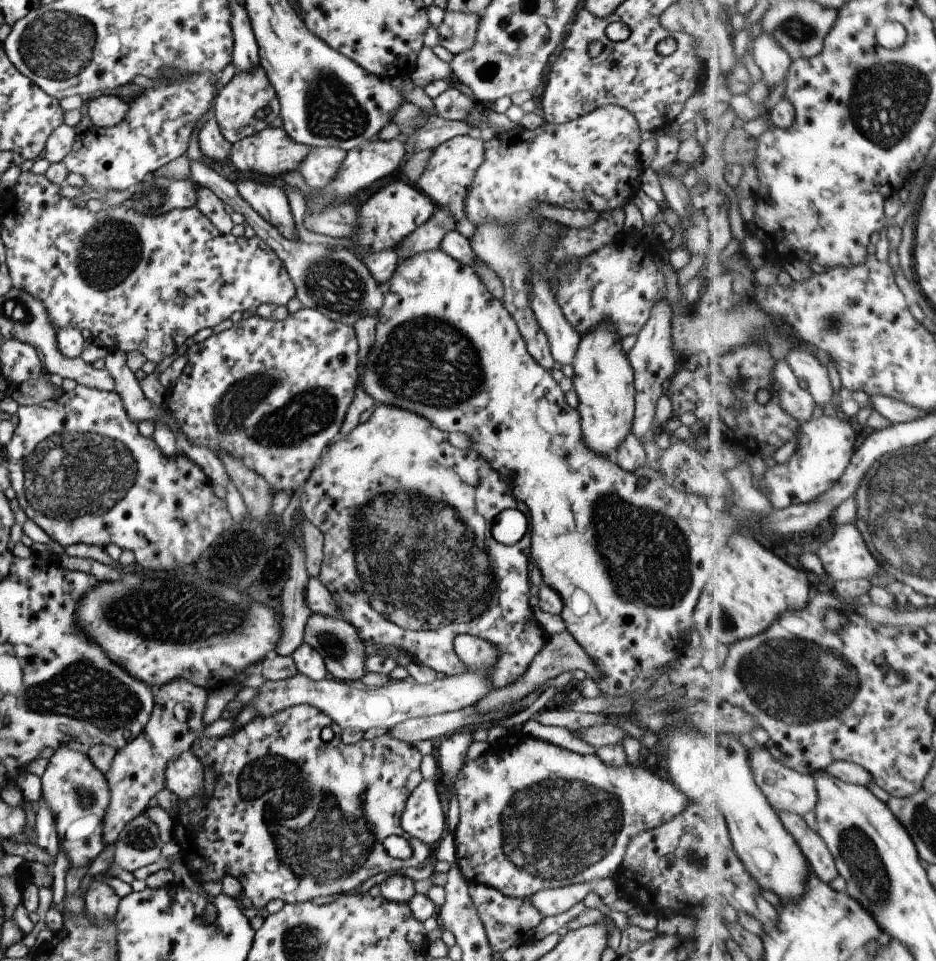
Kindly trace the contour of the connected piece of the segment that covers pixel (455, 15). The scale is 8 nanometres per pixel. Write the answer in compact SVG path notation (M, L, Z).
M443 11L443 18L436 28L438 44L452 55L469 50L475 42L479 17L477 14Z

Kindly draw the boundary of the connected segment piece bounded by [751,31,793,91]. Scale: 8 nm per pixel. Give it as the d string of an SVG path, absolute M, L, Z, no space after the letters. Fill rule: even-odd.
M761 32L753 40L751 53L769 91L786 78L793 60L771 34Z

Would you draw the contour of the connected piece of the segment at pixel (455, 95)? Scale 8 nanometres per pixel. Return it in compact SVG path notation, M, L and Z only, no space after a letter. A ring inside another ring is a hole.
M449 87L432 100L437 117L450 121L464 121L473 108L479 107L474 100L454 87Z

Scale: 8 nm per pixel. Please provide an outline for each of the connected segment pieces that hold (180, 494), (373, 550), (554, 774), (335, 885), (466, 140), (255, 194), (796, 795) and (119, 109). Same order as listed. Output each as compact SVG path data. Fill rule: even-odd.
M76 385L69 392L62 391L55 398L47 399L40 404L31 406L18 406L16 413L17 426L13 429L11 440L5 444L5 457L2 462L6 466L9 474L9 495L16 498L19 508L23 510L27 519L35 522L51 540L54 540L62 547L67 545L83 543L87 546L99 546L105 548L107 544L115 544L121 550L128 550L133 554L136 563L149 571L169 571L175 568L183 568L189 564L197 562L197 558L205 552L211 542L227 530L227 526L233 524L233 520L227 504L224 504L216 494L213 494L213 488L206 474L197 464L183 454L178 453L175 458L167 458L161 454L157 444L153 442L152 436L143 437L137 431L136 423L127 418L127 414L119 400L119 396L114 392L104 390L95 390L86 386Z
M375 404L373 409L366 422L359 423L349 434L338 434L335 442L321 453L309 478L298 488L299 506L297 510L313 526L316 526L317 530L320 530L322 536L323 560L319 566L317 580L325 586L327 592L331 593L333 602L339 608L338 617L357 630L357 636L363 646L400 647L401 650L407 652L410 660L415 664L421 664L448 677L461 674L464 670L459 654L453 650L453 640L457 638L457 635L479 637L497 648L497 654L499 654L495 660L495 666L489 668L491 686L493 689L507 686L522 675L530 660L541 650L542 642L545 642L547 636L547 633L542 632L540 625L534 621L532 608L528 604L531 585L529 582L531 566L529 528L515 544L511 545L504 545L493 540L490 531L494 515L505 509L519 509L527 516L526 507L511 496L511 482L499 478L499 474L494 472L493 468L474 451L466 451L449 445L447 433L435 428L423 416L419 416L411 410L401 410L397 406L387 406L387 404Z
M508 732L499 738L497 744L483 751L481 756L465 761L453 784L454 794L458 804L458 821L452 833L455 844L454 862L461 871L467 883L484 884L495 888L508 897L529 898L541 889L561 888L575 883L595 882L597 879L612 878L619 869L625 846L636 834L651 830L675 814L679 814L687 803L686 796L670 781L659 779L647 767L640 764L637 768L625 763L623 766L607 766L603 764L596 753L579 754L567 749L543 742L537 738L526 736L522 732Z
M301 704L301 706L285 708L281 712L265 716L265 718L256 715L245 725L235 728L235 730L231 729L224 735L205 737L200 734L193 740L191 751L199 760L199 764L203 768L209 767L210 770L212 769L214 775L212 794L203 798L205 789L201 784L201 788L191 798L179 798L177 800L172 811L174 815L170 818L175 825L173 831L176 833L176 839L183 845L179 852L181 862L187 865L189 872L194 874L200 883L209 880L218 882L223 876L233 876L241 884L242 894L250 900L251 908L261 910L272 898L279 898L284 904L287 904L307 902L317 898L317 896L341 895L344 892L349 892L349 890L359 888L362 882L365 882L371 876L375 876L375 874L388 872L389 870L399 870L399 868L407 868L408 866L420 868L432 858L432 847L419 842L417 838L411 838L398 825L398 819L403 812L407 797L422 781L419 773L419 762L421 762L422 755L415 749L414 745L399 741L397 738L391 738L391 734L388 733L368 740L361 738L353 744L344 744L340 739L340 730L339 726L323 712L319 712L313 706ZM323 728L331 728L333 732L331 740L321 740L319 732ZM391 835L400 836L407 840L409 846L411 846L411 856L409 858L402 861L395 860L385 852L383 840Z
M457 135L455 138L450 138L433 149L433 154L429 156L425 164L425 170L421 172L419 180L413 184L431 200L436 208L447 209L451 213L456 223L456 231L466 239L471 238L474 225L465 216L463 200L465 200L469 184L473 182L477 168L483 162L483 149L483 140L478 135Z
M249 178L235 180L237 194L265 220L269 222L285 240L299 242L297 230L291 212L289 203L285 197L284 190L271 186L271 184L261 184Z
M748 741L748 744L750 761L756 775L757 786L760 786L761 790L764 791L771 806L777 812L793 812L793 814L798 814L799 816L813 812L819 800L817 782L815 782L813 775L803 774L798 770L785 766L781 760L777 760L773 756L771 750L766 746L760 746L750 741Z
M100 93L85 99L85 102L88 104L87 116L94 130L102 126L111 127L119 124L125 118L129 106L114 95Z

